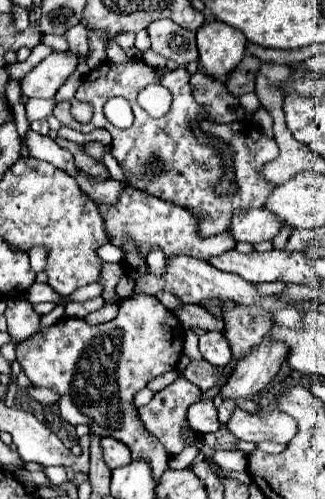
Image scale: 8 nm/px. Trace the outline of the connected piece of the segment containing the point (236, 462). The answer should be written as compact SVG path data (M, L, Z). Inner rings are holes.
M216 453L210 457L212 463L216 463L224 471L246 471L246 453Z

